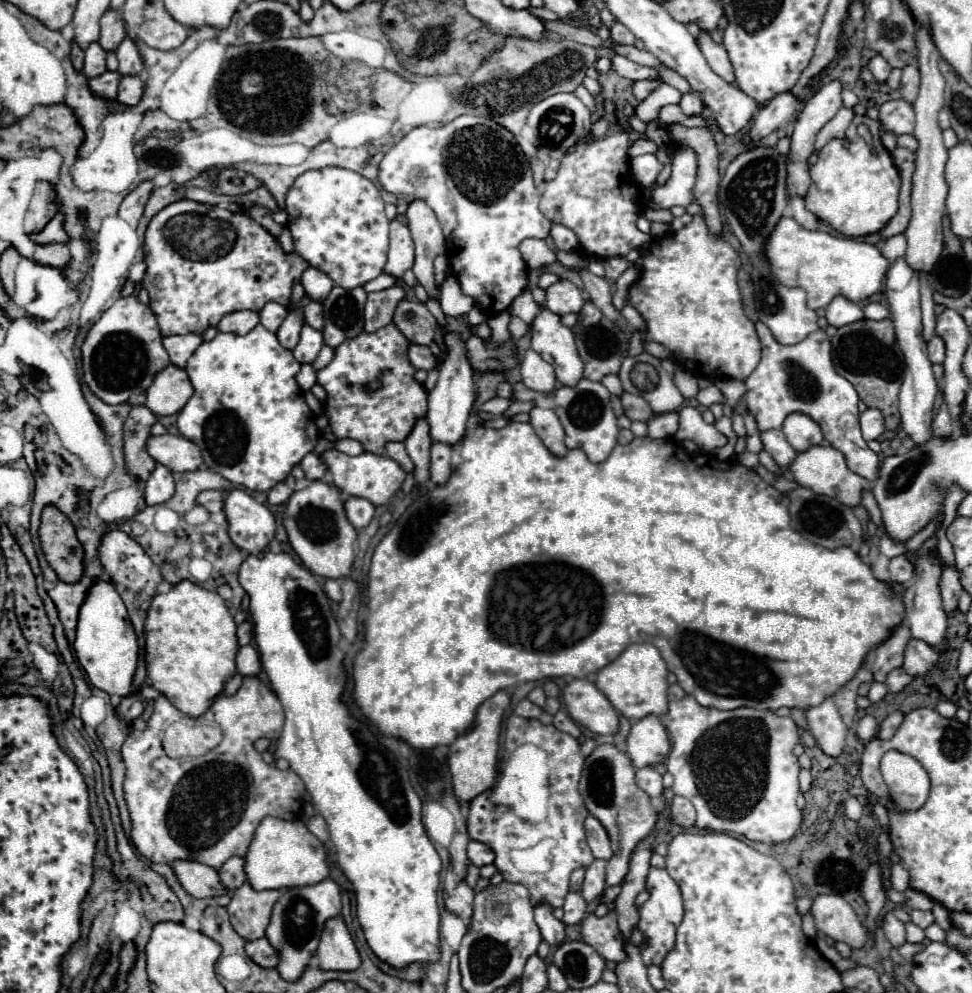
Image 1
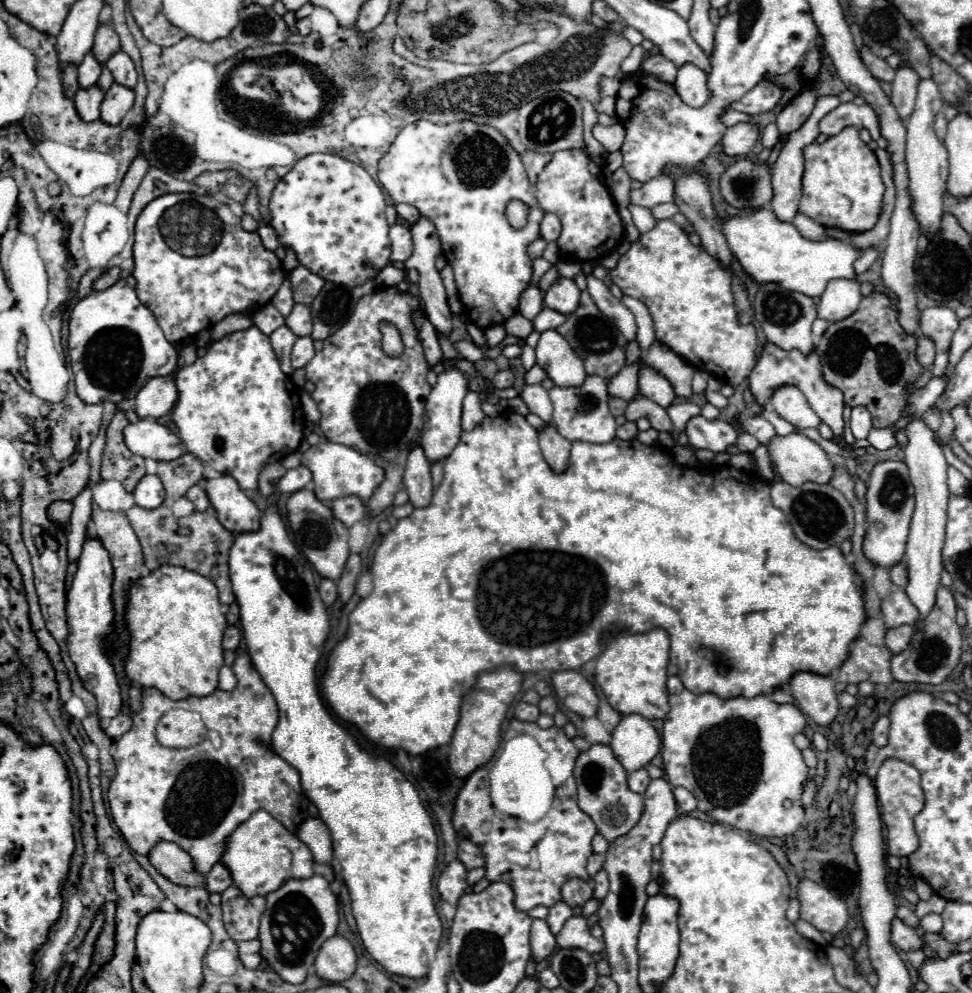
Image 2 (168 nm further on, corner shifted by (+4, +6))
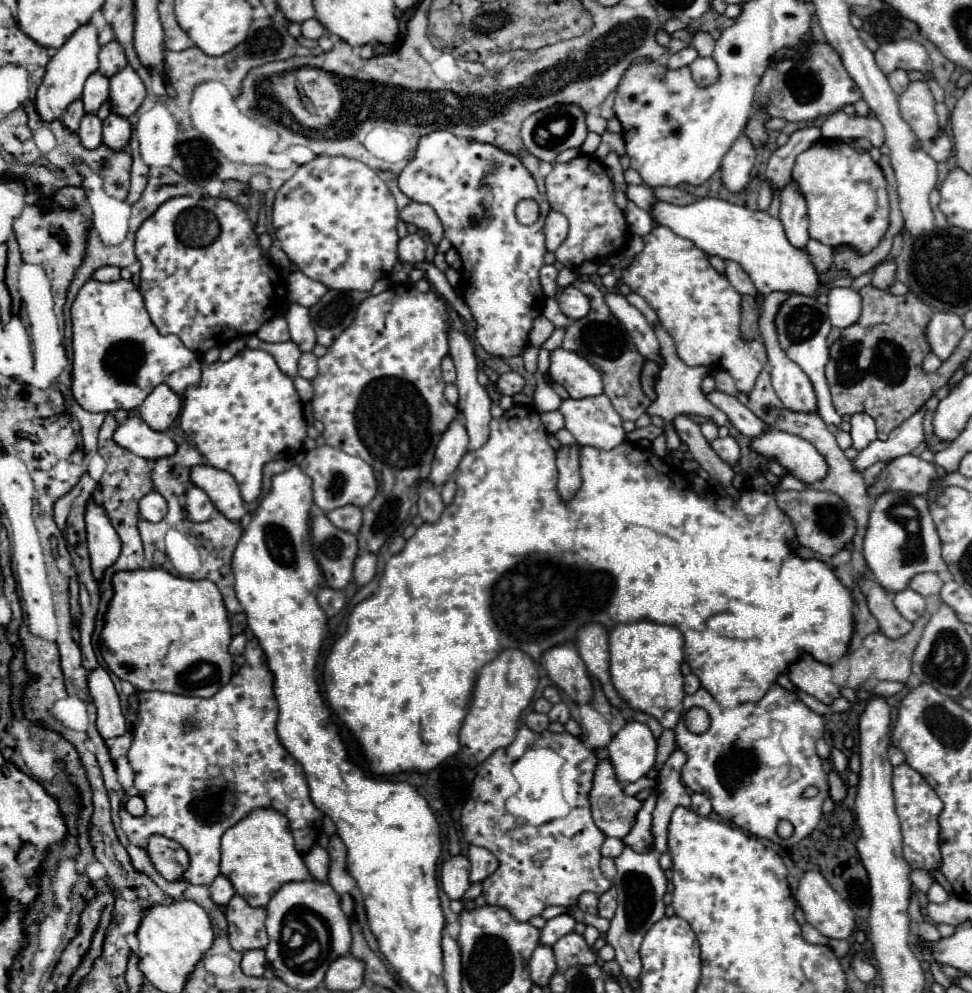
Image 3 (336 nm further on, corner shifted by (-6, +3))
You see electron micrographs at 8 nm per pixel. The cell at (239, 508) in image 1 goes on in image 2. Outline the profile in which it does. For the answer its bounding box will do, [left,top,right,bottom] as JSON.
[206,475,260,533]

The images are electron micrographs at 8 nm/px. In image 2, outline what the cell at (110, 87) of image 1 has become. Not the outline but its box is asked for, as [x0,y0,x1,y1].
[74,87,104,121]

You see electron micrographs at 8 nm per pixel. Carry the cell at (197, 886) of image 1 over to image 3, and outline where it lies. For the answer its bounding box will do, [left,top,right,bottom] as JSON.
[146,836,190,882]

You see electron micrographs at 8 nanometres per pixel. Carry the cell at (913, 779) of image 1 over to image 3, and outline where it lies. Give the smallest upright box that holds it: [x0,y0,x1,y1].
[892,764,942,870]

